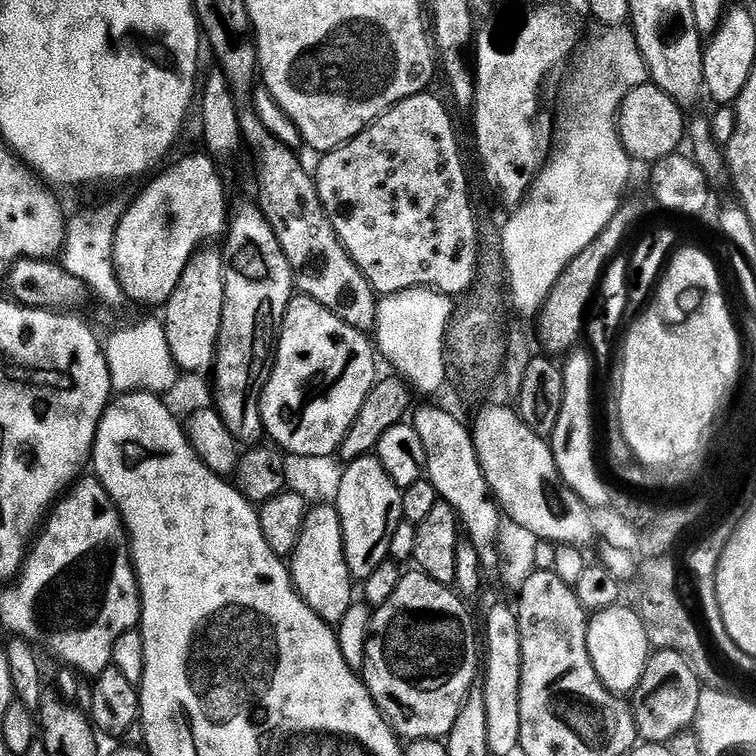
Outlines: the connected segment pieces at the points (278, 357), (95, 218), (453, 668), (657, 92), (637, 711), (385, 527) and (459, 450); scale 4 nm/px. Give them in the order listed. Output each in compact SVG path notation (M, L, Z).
M293 295L292 301L289 302L288 309L284 312L283 321L278 329L278 343L274 349L272 371L265 383L264 395L260 397L260 417L264 419L265 433L269 437L272 435L271 443L279 446L285 453L292 453L294 455L333 455L347 437L352 423L355 422L358 412L362 408L363 402L366 401L366 396L370 394L373 385L378 380L376 360L378 361L377 349L374 347L373 341L365 333L359 332L357 328L350 326L346 322L342 322L342 318L330 314L330 310L326 310L326 306L314 302L309 296Z
M112 200L98 208L84 210L67 219L65 223L64 250L62 265L72 276L80 279L85 287L110 310L122 311L129 307L130 301L114 272L113 248L115 232L123 214L127 210L127 201Z
M405 571L401 575L398 590L390 594L390 598L381 608L372 612L362 679L376 703L376 708L397 736L408 742L443 741L450 734L450 730L454 730L454 722L458 722L458 714L477 683L478 636L476 638L468 625L469 605L461 600L449 585L434 582L434 578L422 571L411 571Z
M654 83L639 84L624 95L618 113L618 131L624 149L633 161L655 162L673 155L686 140L686 113L670 94Z
M663 650L653 651L649 655L648 665L638 682L636 691L630 696L637 737L646 744L667 745L685 735L693 727L695 715L698 714L701 689L699 678L690 670L682 654Z
M375 455L360 456L344 469L344 477L334 503L342 524L344 553L353 577L362 582L378 570L390 556L394 530L404 520L404 493L386 474Z
M436 406L420 409L412 418L412 425L422 439L426 453L426 478L434 486L437 497L455 510L467 539L478 550L481 567L485 571L497 569L501 565L498 537L502 529L502 514L481 470L471 429Z

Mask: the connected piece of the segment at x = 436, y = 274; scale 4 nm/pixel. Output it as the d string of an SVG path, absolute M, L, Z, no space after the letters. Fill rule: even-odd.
M431 91L419 92L416 96L398 102L390 111L379 116L370 127L359 132L349 144L343 144L333 152L323 153L319 157L320 165L314 168L316 189L338 238L343 242L358 270L362 270L372 289L380 296L389 296L411 288L431 288L443 292L449 298L460 298L476 281L476 263L480 253L480 236L476 232L478 216L472 213L472 200L468 197L468 176L464 173L464 160L460 157L460 144L456 141L456 128L452 125L452 116L444 109L443 102L432 95Z

